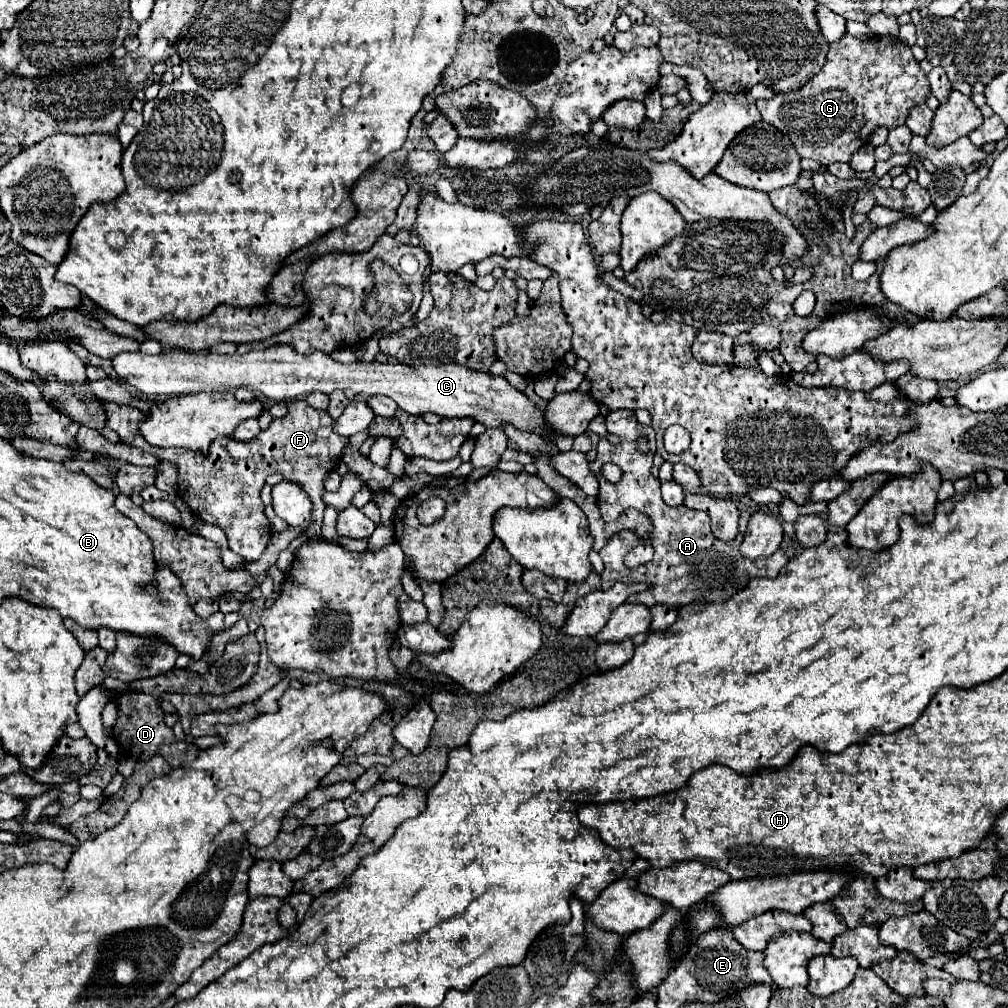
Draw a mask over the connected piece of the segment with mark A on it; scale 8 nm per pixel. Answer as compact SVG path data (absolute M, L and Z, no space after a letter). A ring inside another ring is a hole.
M610 411L606 415L606 427L610 435L616 435L620 439L618 445L612 445L608 441L608 437L602 437L598 443L598 457L594 463L590 463L590 469L596 473L598 481L600 481L600 493L598 493L598 507L602 513L604 521L616 521L618 515L624 509L636 509L642 511L650 521L652 521L652 531L650 531L650 539L652 539L652 547L654 547L654 557L650 563L638 567L638 569L628 569L624 567L624 557L628 555L628 551L632 551L638 543L642 543L642 539L634 533L634 531L620 531L616 533L612 539L608 539L606 547L600 551L604 563L606 563L606 571L604 571L604 587L602 589L610 589L610 585L614 585L614 581L624 581L626 583L648 583L650 589L638 595L632 595L628 601L632 603L642 603L642 605L668 605L668 607L676 607L682 609L684 605L692 605L696 599L704 597L708 601L716 601L716 599L728 599L732 595L738 593L738 589L744 589L744 585L752 579L752 577L776 577L780 573L780 569L794 557L794 539L784 535L783 544L786 544L786 553L781 546L772 556L770 561L766 563L758 563L758 561L750 561L744 559L738 551L740 543L742 543L742 535L746 531L750 513L748 511L740 511L740 525L738 525L738 535L734 541L720 541L712 535L710 531L710 517L704 511L696 511L696 509L688 509L684 505L680 507L668 507L662 497L660 497L660 483L658 479L652 477L650 469L652 469L652 457L656 453L656 441L654 441L654 431L650 427L644 427L636 421L632 411ZM646 437L650 443L650 451L642 453L638 449L638 439ZM604 463L614 463L622 469L622 479L618 483L608 483L602 477L602 465ZM616 555L622 557L622 569L626 569L626 573L622 571L622 575L618 573L618 563L614 561Z

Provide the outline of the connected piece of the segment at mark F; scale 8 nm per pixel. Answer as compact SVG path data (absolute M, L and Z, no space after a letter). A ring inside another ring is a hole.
M102 401L106 413L106 427L116 431L122 441L128 445L140 447L146 453L152 453L160 461L170 461L178 467L178 495L180 499L192 509L192 513L202 519L204 523L218 525L226 537L228 547L238 553L240 557L248 559L250 563L260 559L262 551L266 549L272 529L264 515L264 503L260 499L260 489L266 485L266 477L272 473L282 473L290 477L302 487L306 487L308 497L312 499L312 527L306 535L322 537L322 517L324 517L324 479L326 475L340 463L342 451L348 445L348 439L336 435L332 431L334 419L328 411L312 409L306 401L292 401L288 403L288 415L274 419L266 431L256 435L252 441L236 441L232 437L214 439L208 451L184 451L184 449L160 449L148 447L148 443L140 437L140 423L144 421L144 413L128 403L108 403Z

